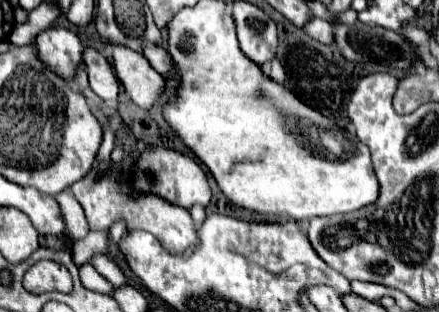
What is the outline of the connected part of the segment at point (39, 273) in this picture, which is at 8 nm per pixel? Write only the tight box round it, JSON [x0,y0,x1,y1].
[23,260,73,294]

